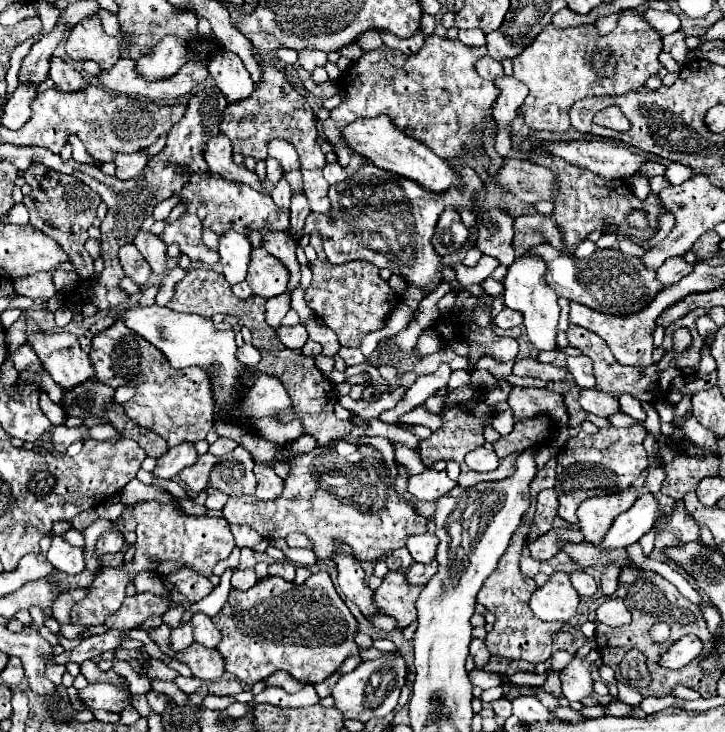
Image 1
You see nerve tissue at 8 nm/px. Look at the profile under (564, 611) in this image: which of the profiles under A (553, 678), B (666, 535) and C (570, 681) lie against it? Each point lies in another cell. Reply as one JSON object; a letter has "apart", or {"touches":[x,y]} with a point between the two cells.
{"A":"apart","B":"apart","C":"apart"}

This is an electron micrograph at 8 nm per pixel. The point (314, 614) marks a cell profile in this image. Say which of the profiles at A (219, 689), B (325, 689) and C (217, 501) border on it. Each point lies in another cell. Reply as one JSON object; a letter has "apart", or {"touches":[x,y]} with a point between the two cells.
{"A":{"touches":[235,677]},"B":{"touches":[326,678]},"C":"apart"}

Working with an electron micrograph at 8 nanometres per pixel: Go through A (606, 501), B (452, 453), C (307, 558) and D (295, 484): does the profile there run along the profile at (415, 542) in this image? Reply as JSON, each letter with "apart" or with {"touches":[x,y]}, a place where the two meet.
{"A":"apart","B":"apart","C":"apart","D":{"touches":[413,535]}}

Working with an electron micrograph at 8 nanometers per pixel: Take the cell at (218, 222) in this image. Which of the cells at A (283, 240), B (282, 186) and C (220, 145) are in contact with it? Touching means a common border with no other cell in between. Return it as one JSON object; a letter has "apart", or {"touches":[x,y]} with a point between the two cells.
{"A":{"touches":[274,230]},"B":{"touches":[276,204]},"C":{"touches":[239,182]}}

